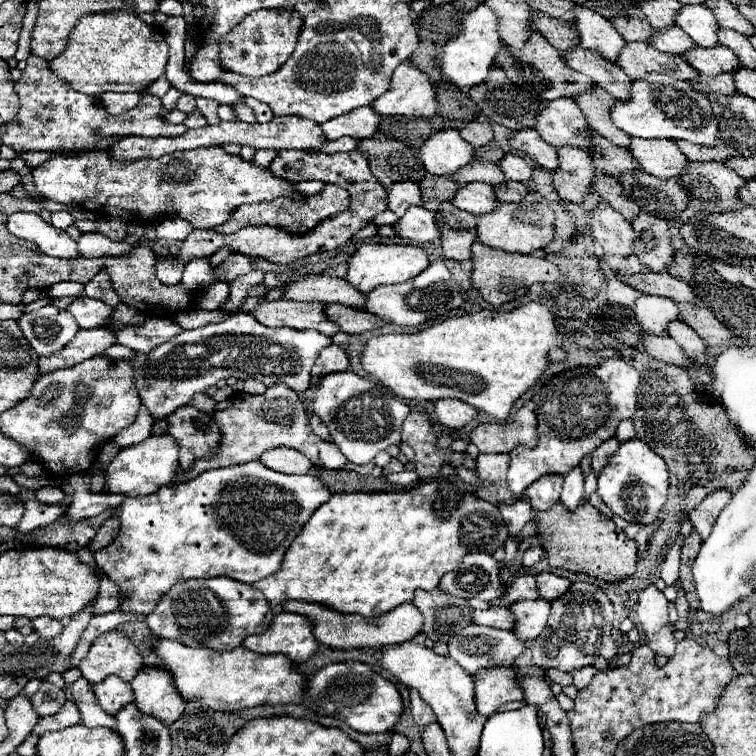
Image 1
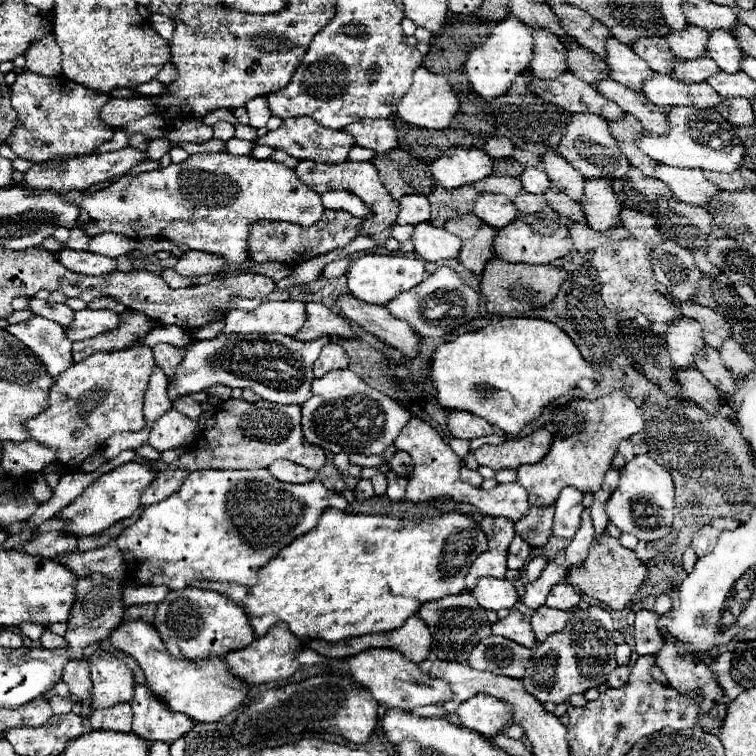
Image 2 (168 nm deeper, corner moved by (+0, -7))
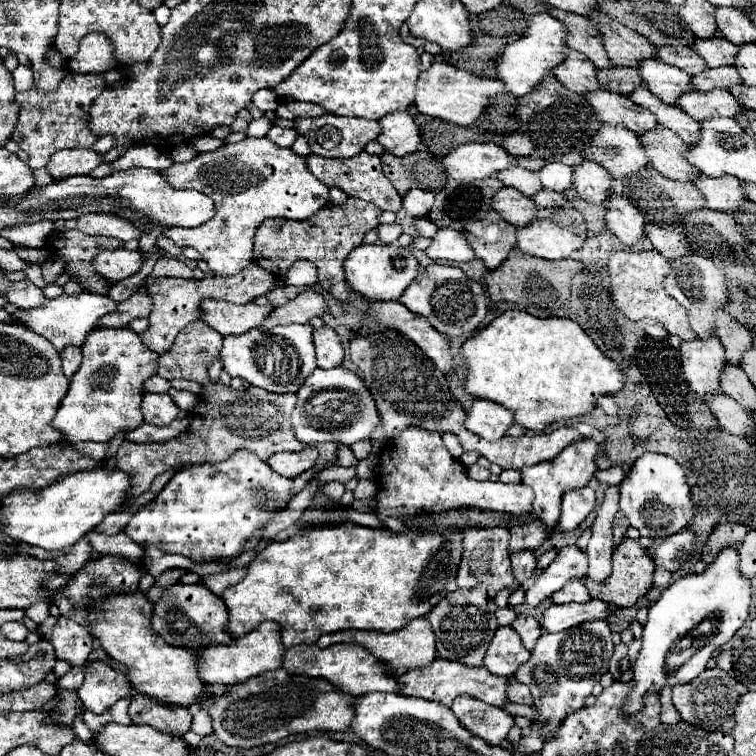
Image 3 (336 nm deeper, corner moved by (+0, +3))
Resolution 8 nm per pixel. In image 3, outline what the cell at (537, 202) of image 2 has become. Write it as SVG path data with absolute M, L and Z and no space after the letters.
M542 189L536 197L532 197L536 201L536 205L540 207L564 207L568 203L564 193L558 191L550 191L550 189Z

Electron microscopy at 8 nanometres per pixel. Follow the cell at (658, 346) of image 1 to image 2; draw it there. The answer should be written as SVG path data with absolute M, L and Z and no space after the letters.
M676 367L676 383L680 385L680 395L688 401L694 401L708 409L710 413L716 413L722 405L718 389L698 371L698 369L682 369Z

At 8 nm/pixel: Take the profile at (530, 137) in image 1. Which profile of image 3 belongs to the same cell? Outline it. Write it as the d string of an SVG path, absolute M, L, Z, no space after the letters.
M584 161L582 165L574 167L574 189L584 201L602 203L614 193L614 181L602 165Z

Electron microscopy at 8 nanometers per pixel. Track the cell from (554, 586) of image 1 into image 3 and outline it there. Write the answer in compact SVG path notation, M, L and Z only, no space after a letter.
M570 581L560 591L552 593L550 599L554 603L564 605L564 603L588 603L592 597L590 597L590 593L588 593L588 589L586 589L586 585L582 581Z

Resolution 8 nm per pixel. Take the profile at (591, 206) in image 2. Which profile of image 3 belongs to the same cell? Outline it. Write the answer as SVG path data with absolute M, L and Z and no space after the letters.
M612 195L608 201L606 227L614 233L624 245L634 247L646 237L646 219L640 209L636 209L628 199L620 195Z

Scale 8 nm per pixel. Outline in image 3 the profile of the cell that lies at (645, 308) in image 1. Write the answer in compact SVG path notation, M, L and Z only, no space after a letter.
M718 337L710 341L686 341L680 347L680 355L684 377L700 401L706 403L710 395L722 393L720 377L726 367L726 357Z

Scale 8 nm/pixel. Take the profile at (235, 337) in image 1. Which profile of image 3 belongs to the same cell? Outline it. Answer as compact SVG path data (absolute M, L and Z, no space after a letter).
M290 325L286 327L286 335L276 335L278 329L270 333L262 333L252 329L244 335L224 337L224 347L220 357L224 361L230 377L242 377L250 385L258 385L270 393L296 393L306 377L316 369L316 353L312 345L312 327L310 325Z

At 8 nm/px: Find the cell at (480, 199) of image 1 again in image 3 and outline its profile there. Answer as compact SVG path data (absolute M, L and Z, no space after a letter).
M504 187L500 193L496 193L494 211L498 211L500 217L504 217L504 221L516 227L526 227L528 223L538 219L536 217L538 205L530 197L522 195L512 187Z

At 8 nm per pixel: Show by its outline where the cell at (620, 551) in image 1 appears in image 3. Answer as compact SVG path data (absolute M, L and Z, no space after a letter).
M624 539L622 545L614 551L612 557L612 577L608 577L606 585L592 585L592 581L588 581L588 577L584 577L584 585L588 585L588 591L594 599L602 599L606 603L612 603L616 607L630 607L634 605L640 597L644 597L650 587L652 587L652 575L654 575L654 561L650 559L648 551L632 539Z

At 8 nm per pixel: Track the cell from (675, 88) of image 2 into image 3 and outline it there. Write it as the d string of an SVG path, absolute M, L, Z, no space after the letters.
M692 91L680 97L680 107L696 121L706 121L710 117L736 119L744 111L744 107L728 91L712 91L712 93Z

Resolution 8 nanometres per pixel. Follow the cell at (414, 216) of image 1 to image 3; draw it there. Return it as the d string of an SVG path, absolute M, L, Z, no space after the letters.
M440 229L432 239L432 245L426 249L426 255L436 261L454 261L468 263L474 261L474 249L468 245L464 233L454 229Z

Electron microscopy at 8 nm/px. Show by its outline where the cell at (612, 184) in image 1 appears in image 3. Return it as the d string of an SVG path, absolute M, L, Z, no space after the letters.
M648 225L646 227L646 235L650 239L650 243L654 245L654 249L664 255L666 259L680 259L688 253L692 253L688 241L676 233L674 229L662 229L662 227L656 227L656 225Z

